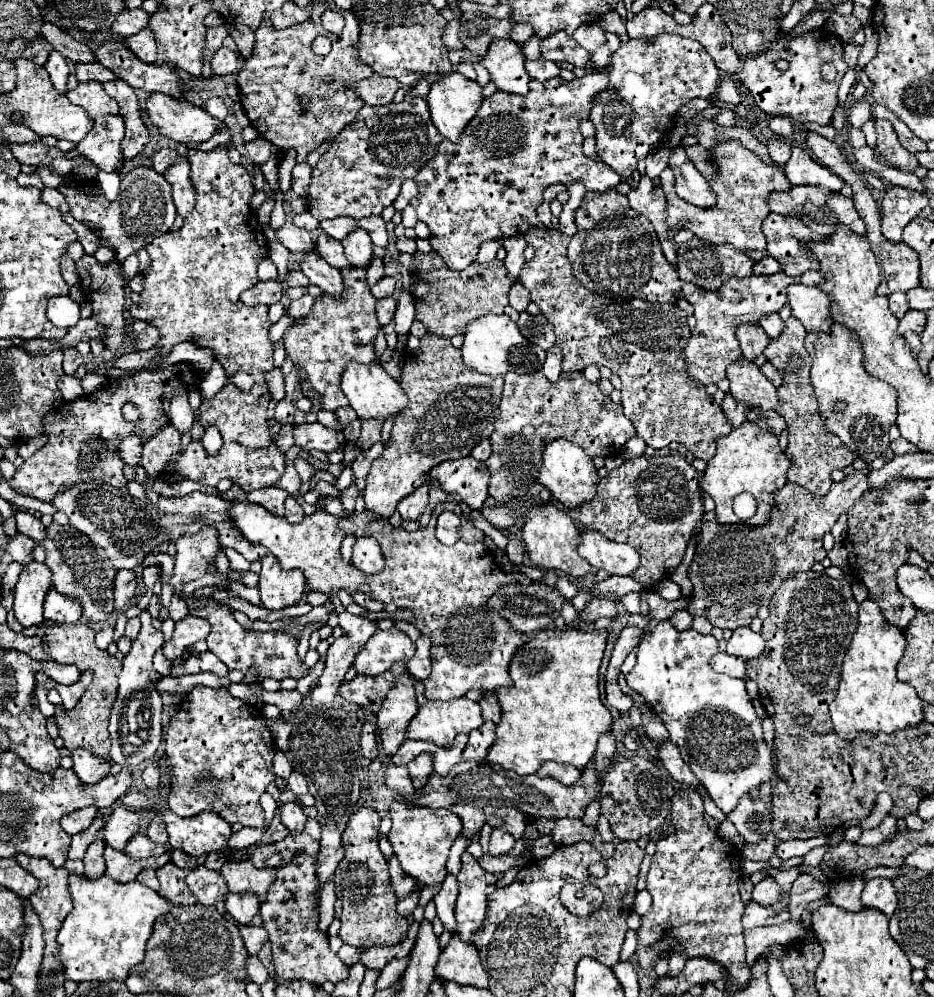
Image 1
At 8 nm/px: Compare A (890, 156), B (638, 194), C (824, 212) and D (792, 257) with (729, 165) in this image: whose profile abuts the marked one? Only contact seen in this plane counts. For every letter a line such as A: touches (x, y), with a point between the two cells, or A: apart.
A: apart
B: touches (667, 214)
C: touches (775, 191)
D: touches (762, 230)

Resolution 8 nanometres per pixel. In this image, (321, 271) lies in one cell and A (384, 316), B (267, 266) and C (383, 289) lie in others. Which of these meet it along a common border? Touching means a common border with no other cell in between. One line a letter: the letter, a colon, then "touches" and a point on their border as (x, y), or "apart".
A: apart
B: apart
C: apart

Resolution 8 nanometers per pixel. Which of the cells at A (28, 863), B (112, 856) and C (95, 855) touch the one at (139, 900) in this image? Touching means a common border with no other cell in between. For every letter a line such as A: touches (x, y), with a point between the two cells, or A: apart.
A: touches (72, 906)
B: touches (119, 881)
C: touches (93, 879)

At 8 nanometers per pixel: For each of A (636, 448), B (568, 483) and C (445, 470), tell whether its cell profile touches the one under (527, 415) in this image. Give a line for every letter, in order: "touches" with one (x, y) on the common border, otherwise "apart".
A: touches (626, 443)
B: touches (568, 441)
C: touches (489, 477)

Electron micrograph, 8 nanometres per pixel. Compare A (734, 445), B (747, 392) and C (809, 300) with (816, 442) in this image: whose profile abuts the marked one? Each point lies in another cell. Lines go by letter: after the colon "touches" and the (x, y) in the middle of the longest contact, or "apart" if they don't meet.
A: touches (790, 464)
B: touches (778, 399)
C: touches (800, 322)

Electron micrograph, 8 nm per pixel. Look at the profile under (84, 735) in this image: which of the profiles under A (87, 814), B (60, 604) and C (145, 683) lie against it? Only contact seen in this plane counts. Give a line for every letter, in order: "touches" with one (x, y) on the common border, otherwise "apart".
A: apart
B: touches (63, 623)
C: touches (110, 710)

